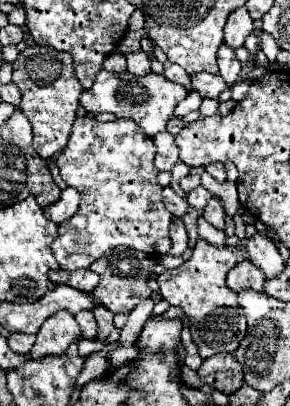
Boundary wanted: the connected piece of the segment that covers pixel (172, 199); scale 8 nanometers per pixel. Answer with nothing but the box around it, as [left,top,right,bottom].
[164,186,190,218]

